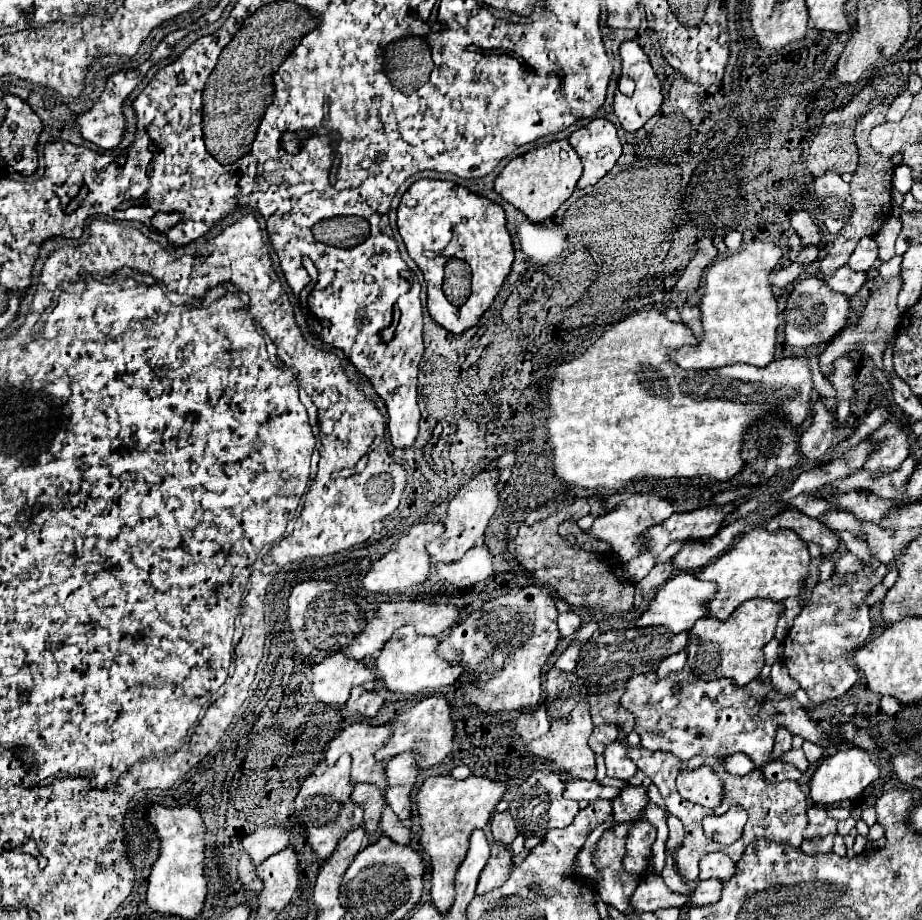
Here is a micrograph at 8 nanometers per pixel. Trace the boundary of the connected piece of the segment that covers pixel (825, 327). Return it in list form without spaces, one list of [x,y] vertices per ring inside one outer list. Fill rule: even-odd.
[[[818,277],[800,279],[798,283],[794,283],[794,291],[790,293],[784,311],[786,345],[806,349],[812,345],[830,343],[848,325],[848,315],[850,315],[850,299],[846,295],[836,293]]]

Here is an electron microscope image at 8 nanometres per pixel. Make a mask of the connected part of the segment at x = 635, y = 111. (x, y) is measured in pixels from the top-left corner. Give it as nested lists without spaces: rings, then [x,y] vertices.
[[[626,41],[626,43],[622,43],[620,55],[622,55],[621,75],[628,75],[628,77],[634,79],[636,91],[634,91],[632,97],[624,97],[624,94],[616,90],[614,113],[616,113],[616,117],[620,119],[620,125],[622,125],[628,133],[636,133],[638,129],[644,127],[644,123],[646,123],[650,117],[654,117],[654,115],[658,113],[658,109],[660,109],[664,97],[662,97],[660,81],[658,81],[658,77],[654,75],[654,69],[652,69],[652,65],[650,65],[646,53],[640,49],[640,45],[638,45],[636,41]]]

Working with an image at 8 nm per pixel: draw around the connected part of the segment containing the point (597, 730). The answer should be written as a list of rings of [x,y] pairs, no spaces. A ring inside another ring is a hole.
[[[602,725],[594,727],[594,733],[590,737],[590,747],[596,755],[604,755],[606,745],[614,743],[618,739],[618,727],[616,725]]]

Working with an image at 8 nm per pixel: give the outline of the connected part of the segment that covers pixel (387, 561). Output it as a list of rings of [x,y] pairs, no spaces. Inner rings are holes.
[[[426,523],[426,525],[414,525],[410,531],[402,535],[400,541],[394,545],[394,549],[384,555],[380,561],[374,563],[372,571],[364,577],[364,587],[374,593],[402,593],[406,587],[420,585],[430,575],[430,555],[424,547],[428,539],[438,537],[444,531],[442,523]]]

